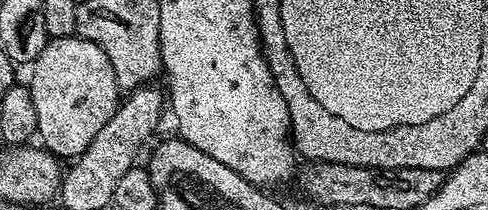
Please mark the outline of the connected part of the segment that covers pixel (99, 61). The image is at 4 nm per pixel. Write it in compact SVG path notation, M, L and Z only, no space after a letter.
M56 37L30 66L29 88L37 106L37 137L42 148L60 159L79 157L93 143L97 131L109 123L121 104L121 90L105 51L84 37Z

